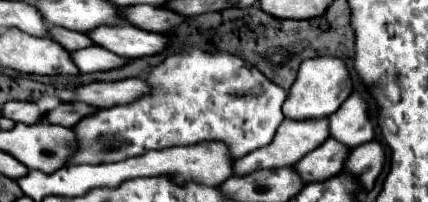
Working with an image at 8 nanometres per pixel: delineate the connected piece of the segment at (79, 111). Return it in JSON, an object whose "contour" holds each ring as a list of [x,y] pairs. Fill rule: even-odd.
{"contour":[[[79,101],[61,103],[57,109],[53,109],[45,115],[45,121],[57,123],[57,125],[63,125],[63,127],[75,127],[81,119],[85,119],[93,111],[97,111],[97,107],[87,105],[87,103],[79,103]]]}

